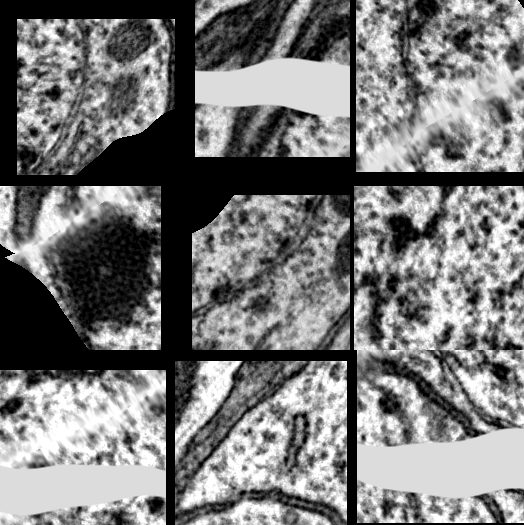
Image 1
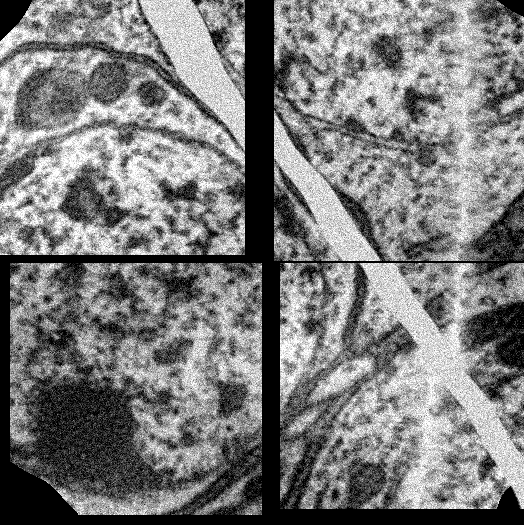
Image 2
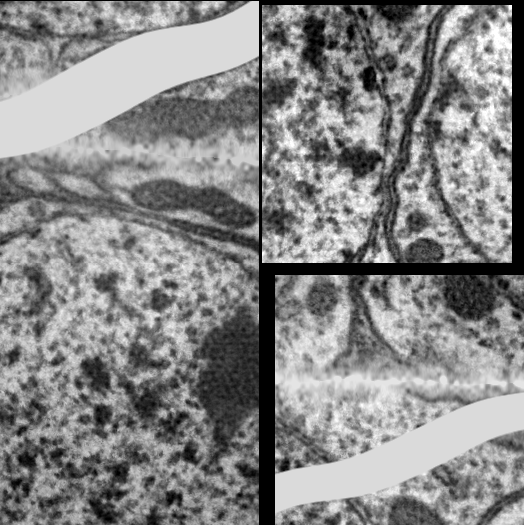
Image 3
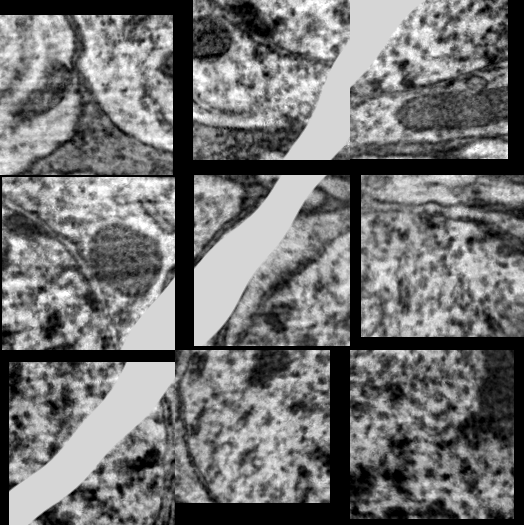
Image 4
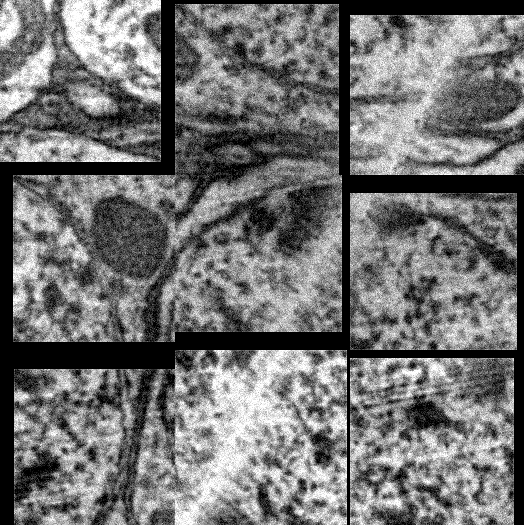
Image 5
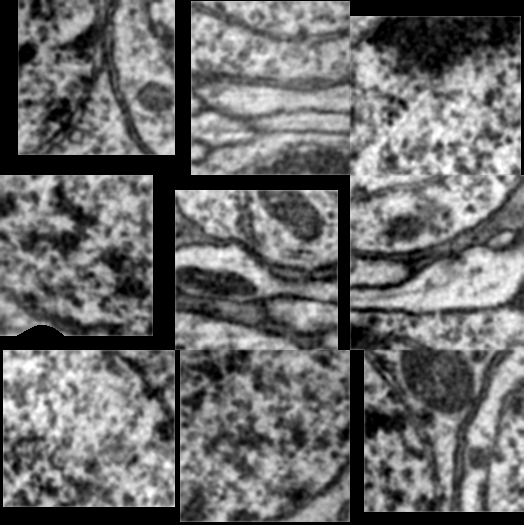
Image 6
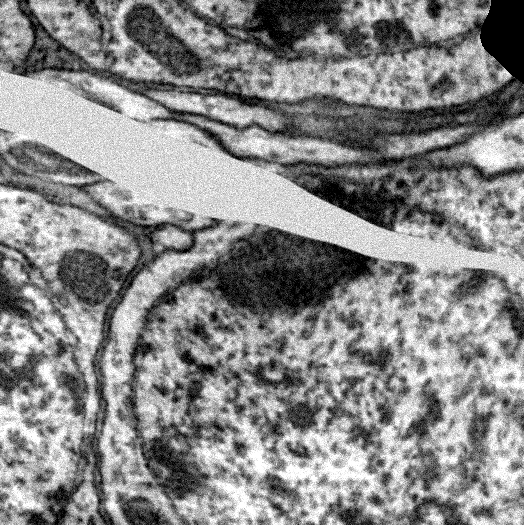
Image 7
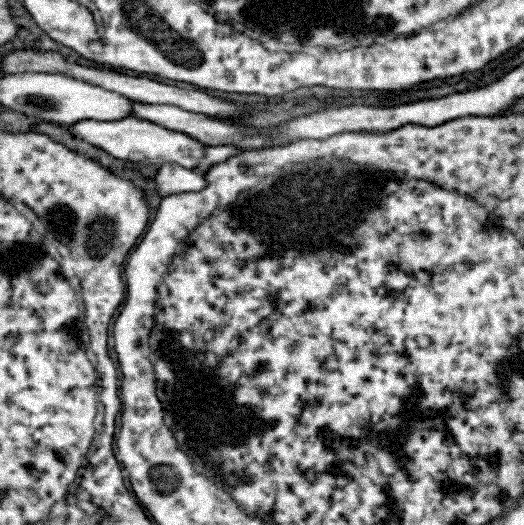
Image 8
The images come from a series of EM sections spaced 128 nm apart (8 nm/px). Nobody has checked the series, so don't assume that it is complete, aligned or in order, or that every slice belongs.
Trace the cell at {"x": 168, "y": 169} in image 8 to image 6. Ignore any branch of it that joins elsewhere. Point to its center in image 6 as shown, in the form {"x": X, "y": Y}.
{"x": 332, "y": 340}

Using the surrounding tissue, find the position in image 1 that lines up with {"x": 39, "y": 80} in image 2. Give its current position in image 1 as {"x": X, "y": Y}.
{"x": 141, "y": 106}

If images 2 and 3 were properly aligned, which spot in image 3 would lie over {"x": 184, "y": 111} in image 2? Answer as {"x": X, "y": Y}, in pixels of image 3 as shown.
{"x": 417, "y": 183}

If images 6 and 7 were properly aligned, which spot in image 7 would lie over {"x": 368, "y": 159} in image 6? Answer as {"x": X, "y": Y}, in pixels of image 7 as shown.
{"x": 201, "y": 383}

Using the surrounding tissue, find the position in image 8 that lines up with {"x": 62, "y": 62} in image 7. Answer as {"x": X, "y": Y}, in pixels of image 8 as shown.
{"x": 58, "y": 58}

